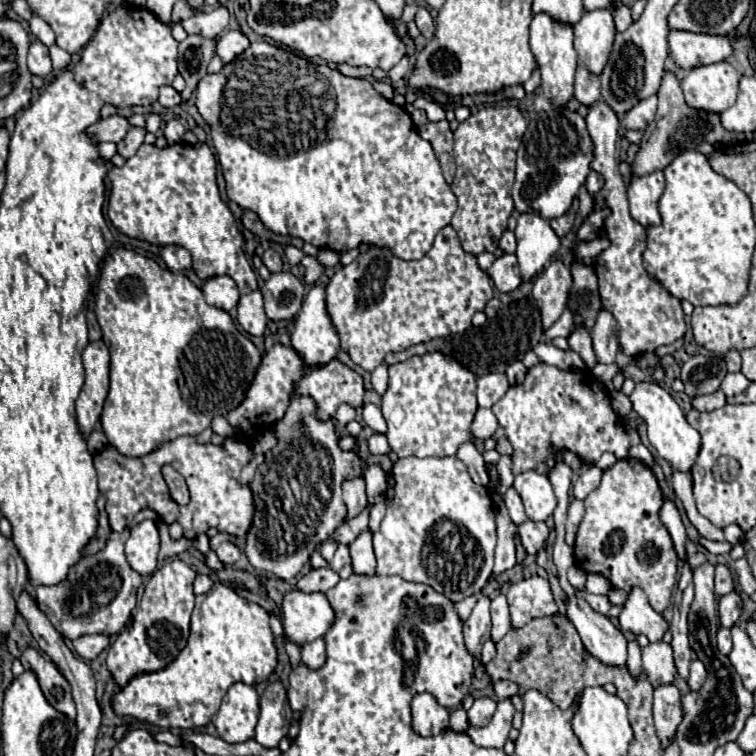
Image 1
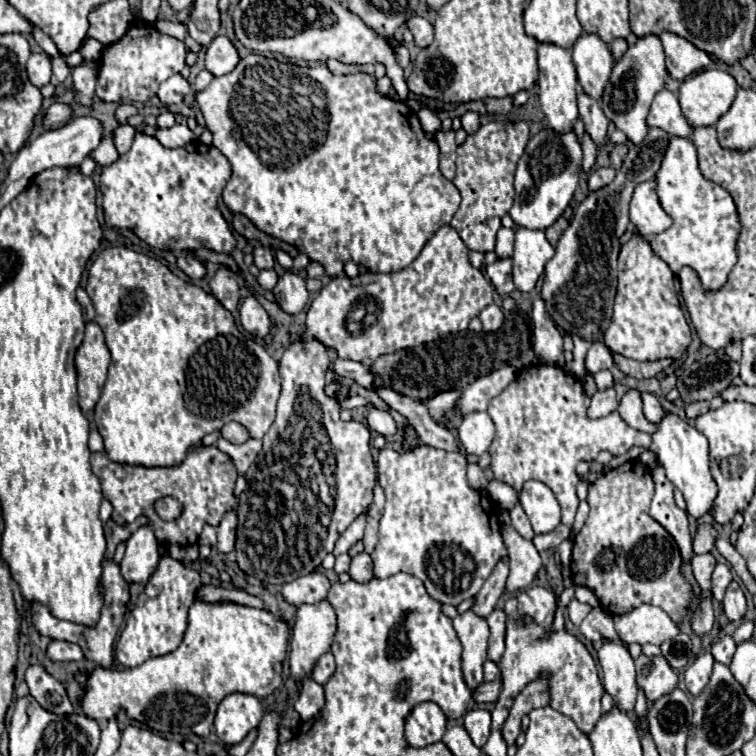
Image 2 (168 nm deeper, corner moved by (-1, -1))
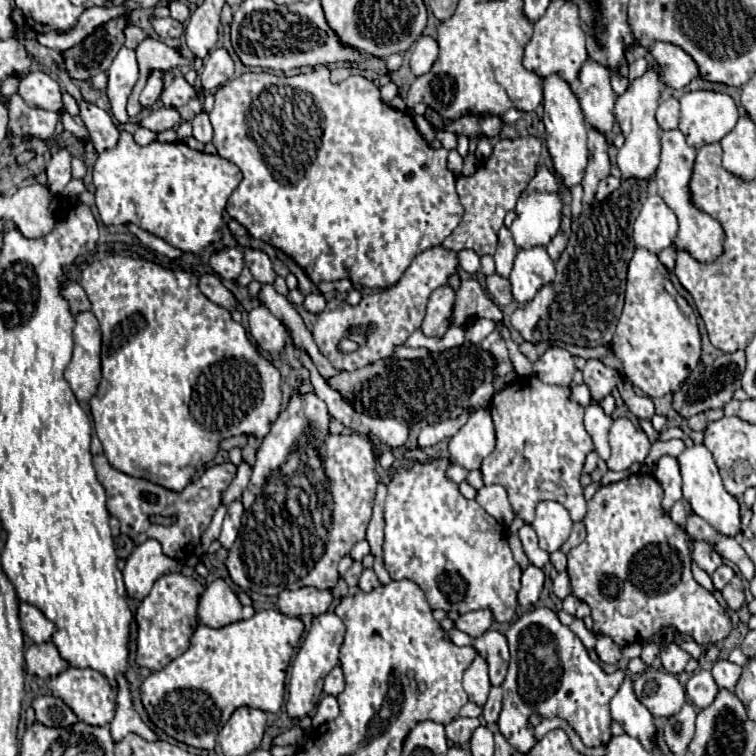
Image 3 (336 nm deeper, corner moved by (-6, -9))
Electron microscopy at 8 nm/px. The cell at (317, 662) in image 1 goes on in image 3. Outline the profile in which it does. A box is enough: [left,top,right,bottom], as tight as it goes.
[325,666,345,696]

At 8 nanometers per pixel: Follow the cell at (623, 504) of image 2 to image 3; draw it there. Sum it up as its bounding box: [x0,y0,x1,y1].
[567,474,733,648]

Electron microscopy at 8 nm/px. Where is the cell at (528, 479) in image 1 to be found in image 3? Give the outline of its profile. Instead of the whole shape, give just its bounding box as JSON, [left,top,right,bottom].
[533,500,571,554]

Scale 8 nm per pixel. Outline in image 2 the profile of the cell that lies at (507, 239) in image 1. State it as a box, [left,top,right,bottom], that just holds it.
[496,228,514,258]

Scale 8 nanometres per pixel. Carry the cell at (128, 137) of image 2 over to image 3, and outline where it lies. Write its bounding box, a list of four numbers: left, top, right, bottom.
[81,102,119,152]

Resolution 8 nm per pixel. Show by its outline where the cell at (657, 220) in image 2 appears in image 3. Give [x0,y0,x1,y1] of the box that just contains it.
[633,194,677,254]

